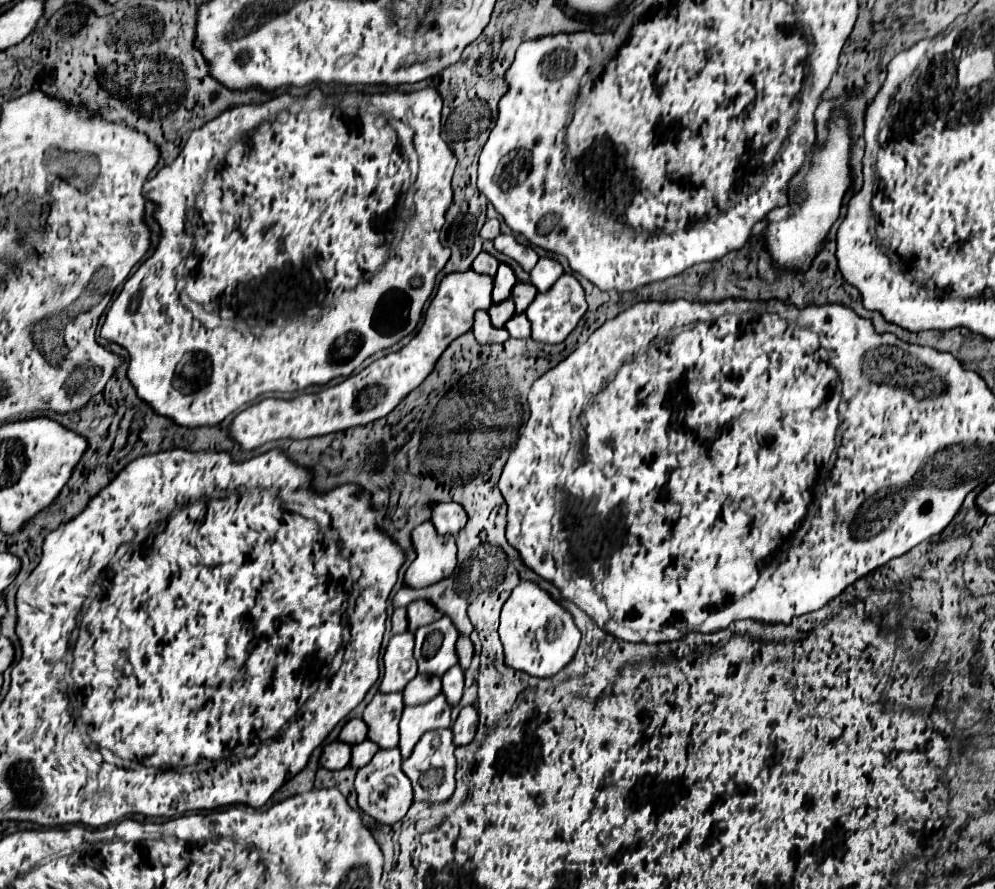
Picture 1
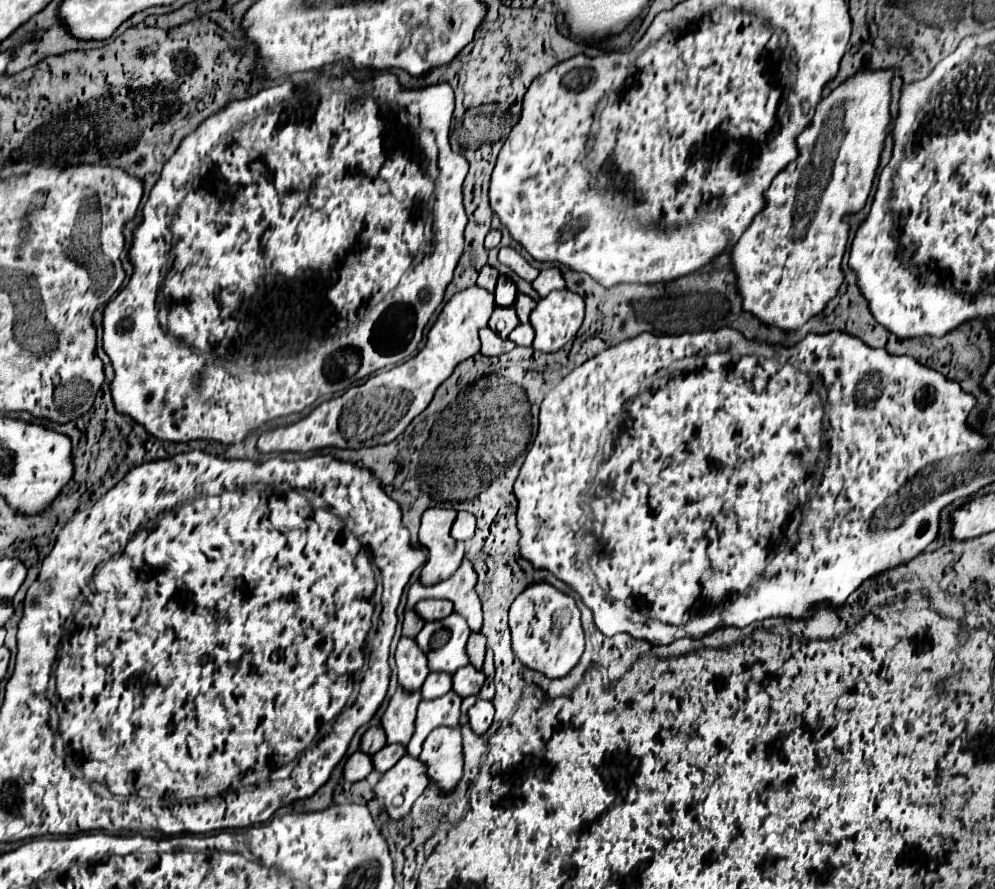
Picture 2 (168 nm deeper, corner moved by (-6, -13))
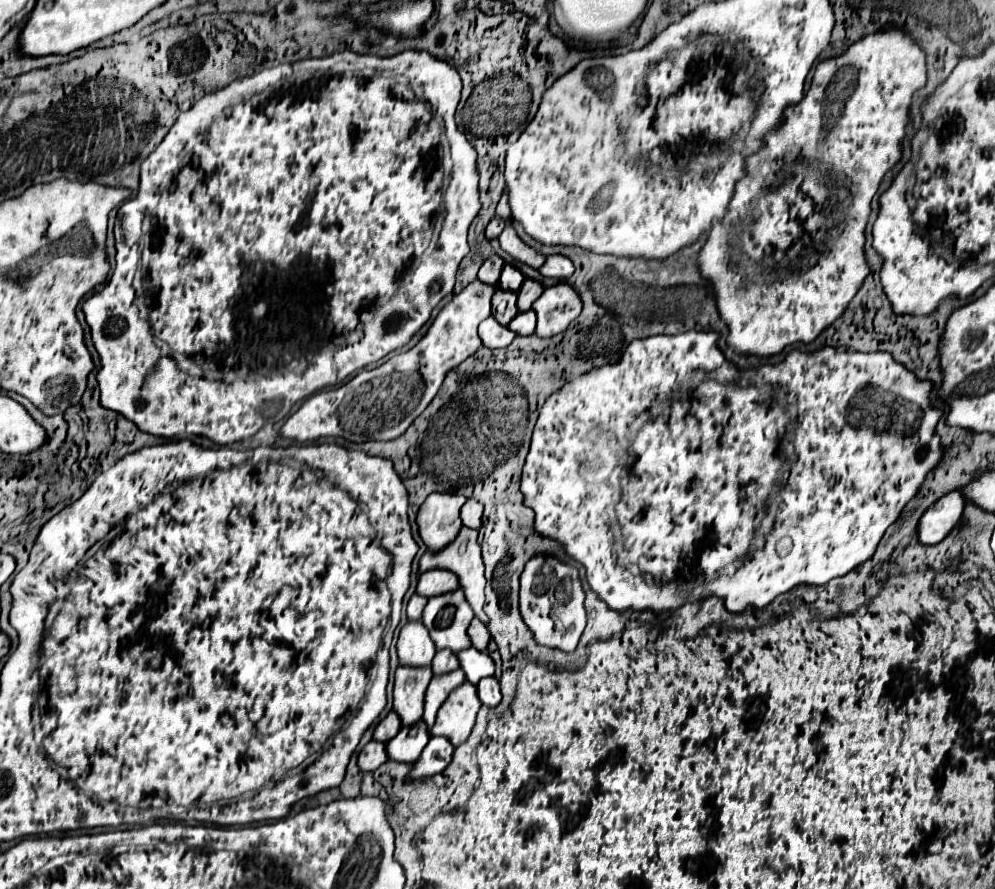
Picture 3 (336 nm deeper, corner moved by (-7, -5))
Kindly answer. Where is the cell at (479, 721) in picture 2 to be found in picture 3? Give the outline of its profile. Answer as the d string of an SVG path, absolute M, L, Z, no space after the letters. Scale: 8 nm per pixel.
M485 677L483 681L477 683L479 689L479 699L487 707L497 707L501 701L501 691L499 691L499 681L495 677Z

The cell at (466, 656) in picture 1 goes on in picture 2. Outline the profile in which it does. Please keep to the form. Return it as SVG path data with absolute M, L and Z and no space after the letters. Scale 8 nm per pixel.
M472 633L466 645L466 653L470 657L470 663L476 669L482 669L482 661L484 661L484 651L486 651L486 639L482 633Z

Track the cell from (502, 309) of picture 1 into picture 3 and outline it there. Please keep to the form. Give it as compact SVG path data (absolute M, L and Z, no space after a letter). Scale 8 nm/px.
M497 289L493 295L493 317L501 325L509 325L509 321L517 315L517 293Z

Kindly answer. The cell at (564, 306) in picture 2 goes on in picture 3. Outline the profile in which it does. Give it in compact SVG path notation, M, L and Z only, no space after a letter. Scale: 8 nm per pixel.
M559 283L543 291L543 295L533 303L533 311L537 313L535 333L539 337L553 337L563 333L569 323L579 317L581 299L571 285Z

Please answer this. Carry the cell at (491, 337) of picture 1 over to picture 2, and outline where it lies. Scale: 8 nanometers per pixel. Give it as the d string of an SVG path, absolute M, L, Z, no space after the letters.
M484 327L480 331L480 341L482 341L482 355L488 355L488 357L508 353L516 347L510 339L500 339L490 327Z

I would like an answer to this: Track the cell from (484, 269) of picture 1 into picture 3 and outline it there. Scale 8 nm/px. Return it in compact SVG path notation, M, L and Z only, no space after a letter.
M493 253L493 255L481 265L481 269L479 269L479 279L481 279L483 283L489 283L489 285L497 287L503 265L505 265L505 261L503 261L497 253Z

